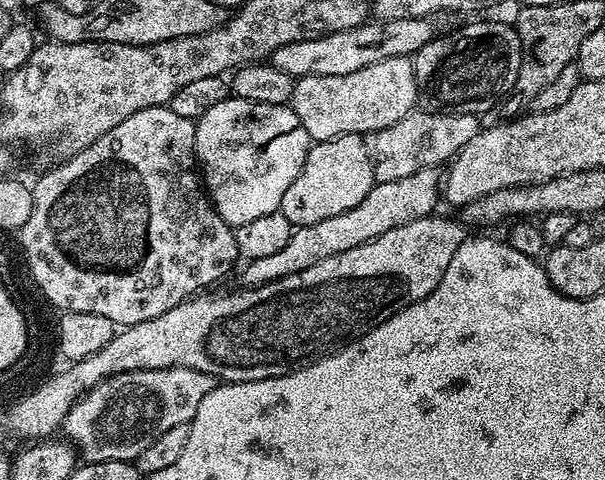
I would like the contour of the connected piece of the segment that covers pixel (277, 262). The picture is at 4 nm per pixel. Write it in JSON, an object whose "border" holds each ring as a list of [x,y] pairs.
{"border":[[[437,169],[415,171],[415,175],[411,175],[407,179],[395,179],[392,183],[375,183],[371,187],[371,191],[367,191],[363,203],[355,203],[355,207],[351,207],[351,211],[343,211],[340,215],[331,215],[331,219],[323,219],[320,223],[296,226],[291,239],[287,239],[287,247],[274,251],[271,255],[265,256],[264,259],[250,261],[244,266],[246,268],[245,274],[242,275],[240,284],[245,287],[252,287],[262,285],[268,281],[274,281],[280,277],[286,277],[286,275],[295,275],[299,271],[307,271],[307,267],[311,267],[331,255],[339,255],[343,251],[351,251],[351,247],[359,247],[387,231],[395,231],[395,227],[403,227],[415,219],[423,219],[430,216],[436,210],[433,208],[437,205],[437,197],[439,201],[439,194],[442,189],[443,177]]]}

